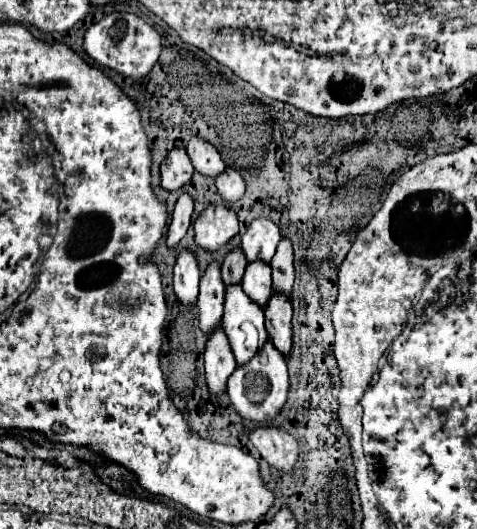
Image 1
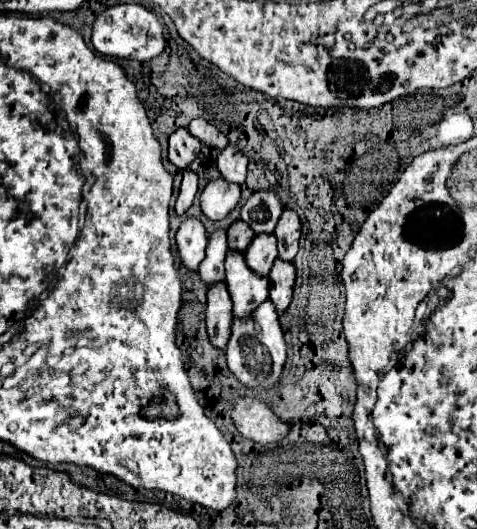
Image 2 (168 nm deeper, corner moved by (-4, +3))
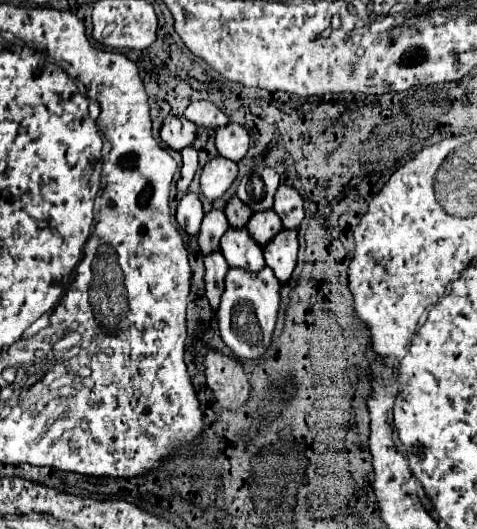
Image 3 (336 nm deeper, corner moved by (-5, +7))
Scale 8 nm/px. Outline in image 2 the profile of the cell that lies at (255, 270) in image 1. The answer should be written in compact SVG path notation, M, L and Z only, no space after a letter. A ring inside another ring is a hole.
M259 234L259 236L255 236L251 240L245 256L247 256L247 264L255 272L267 276L269 270L271 270L271 264L277 258L277 240L275 240L275 236L273 234Z

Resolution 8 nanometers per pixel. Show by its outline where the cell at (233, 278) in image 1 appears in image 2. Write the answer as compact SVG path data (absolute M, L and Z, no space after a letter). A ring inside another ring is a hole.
M237 220L229 226L227 230L227 238L229 238L229 248L231 250L239 250L245 252L247 244L251 244L251 238L255 236L255 232L249 228L249 224L245 224L243 220Z

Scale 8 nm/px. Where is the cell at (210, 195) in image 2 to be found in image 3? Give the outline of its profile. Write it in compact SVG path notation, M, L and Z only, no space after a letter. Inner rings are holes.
M222 156L212 158L202 170L200 190L210 202L214 202L226 194L236 176L238 176L238 166L232 160L226 160Z

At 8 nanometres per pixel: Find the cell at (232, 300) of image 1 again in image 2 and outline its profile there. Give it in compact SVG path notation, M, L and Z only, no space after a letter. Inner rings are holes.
M229 250L225 258L225 282L233 300L233 312L235 316L247 316L247 312L253 312L255 306L259 306L269 296L269 278L259 276L253 272L243 252Z

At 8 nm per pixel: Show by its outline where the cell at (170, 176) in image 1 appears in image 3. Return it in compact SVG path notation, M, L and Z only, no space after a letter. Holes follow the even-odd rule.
M168 116L162 124L160 130L160 138L172 148L172 150L182 150L186 146L192 146L196 140L196 126L186 120L186 118L178 118L178 116Z

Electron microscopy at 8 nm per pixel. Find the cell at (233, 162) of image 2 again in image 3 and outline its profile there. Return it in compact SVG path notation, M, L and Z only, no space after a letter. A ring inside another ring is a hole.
M230 122L228 126L216 130L218 154L232 160L232 162L240 162L246 156L248 142L250 142L250 136L240 124Z

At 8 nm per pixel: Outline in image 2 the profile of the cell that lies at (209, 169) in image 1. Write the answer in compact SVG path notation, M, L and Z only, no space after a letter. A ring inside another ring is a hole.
M195 118L189 122L189 132L199 138L201 142L207 142L209 146L213 146L215 150L223 150L227 146L227 136L213 124L209 124L207 120L203 118Z

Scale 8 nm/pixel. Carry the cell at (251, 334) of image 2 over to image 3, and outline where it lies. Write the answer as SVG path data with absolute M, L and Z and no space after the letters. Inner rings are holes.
M236 268L228 270L226 290L222 294L222 302L218 308L218 324L224 344L234 352L236 358L252 360L262 358L268 352L276 328L278 308L280 308L280 282L276 280L270 268L264 268L258 274Z

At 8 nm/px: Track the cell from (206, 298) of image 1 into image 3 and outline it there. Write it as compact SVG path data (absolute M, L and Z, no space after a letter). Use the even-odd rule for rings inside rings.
M212 210L212 212L208 212L208 214L204 216L204 220L202 220L200 238L198 238L198 244L200 244L202 254L220 250L220 238L222 238L222 234L224 234L228 228L229 223L222 210Z

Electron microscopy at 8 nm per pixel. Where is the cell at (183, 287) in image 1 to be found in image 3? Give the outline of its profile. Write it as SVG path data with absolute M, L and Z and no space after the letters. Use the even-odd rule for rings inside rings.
M186 194L176 208L176 222L180 224L180 228L184 228L190 236L196 238L200 234L202 218L204 218L204 210L200 200L194 194Z

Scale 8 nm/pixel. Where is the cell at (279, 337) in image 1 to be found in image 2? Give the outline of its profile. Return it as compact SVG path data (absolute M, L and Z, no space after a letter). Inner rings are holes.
M275 260L273 268L269 272L269 280L271 280L271 292L269 298L275 300L275 306L279 308L279 314L287 310L291 296L293 296L293 284L295 284L295 266L293 262L285 262L285 260Z

